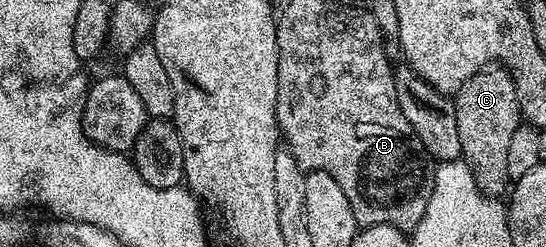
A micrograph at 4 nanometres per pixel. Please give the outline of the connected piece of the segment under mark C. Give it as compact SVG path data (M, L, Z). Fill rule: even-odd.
M497 63L487 65L472 79L462 82L453 103L456 127L460 130L461 160L472 171L476 187L485 197L501 198L512 181L508 175L508 146L516 127L524 121L512 75Z

